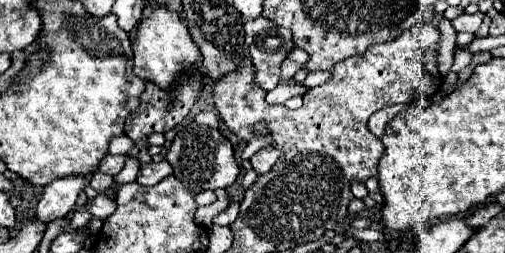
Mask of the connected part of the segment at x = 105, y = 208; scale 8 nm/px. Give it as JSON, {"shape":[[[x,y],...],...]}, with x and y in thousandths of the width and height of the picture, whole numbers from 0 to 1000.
{"shape":[[[192,767],[184,783],[184,798],[176,798],[176,814],[180,814],[180,846],[192,854],[192,862],[200,862],[200,870],[208,870],[216,846],[224,846],[232,830],[228,783],[216,783],[208,767]]]}

